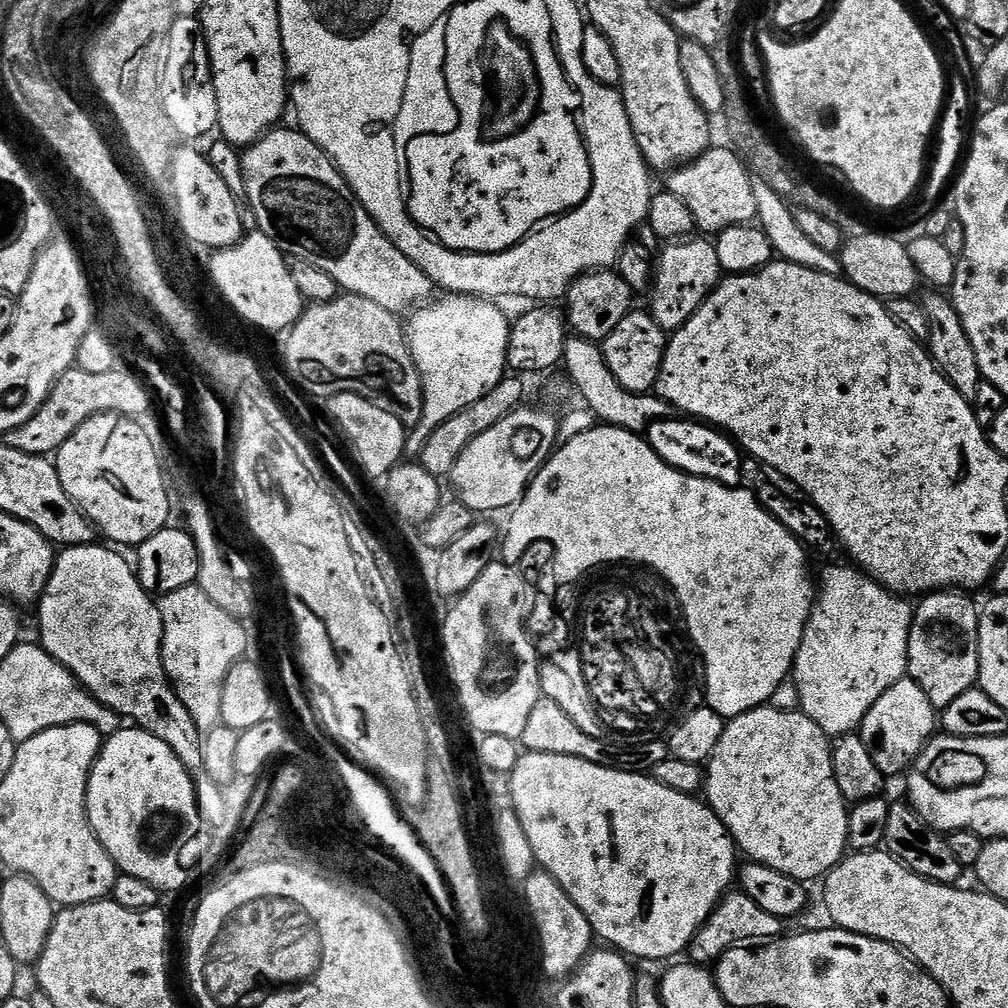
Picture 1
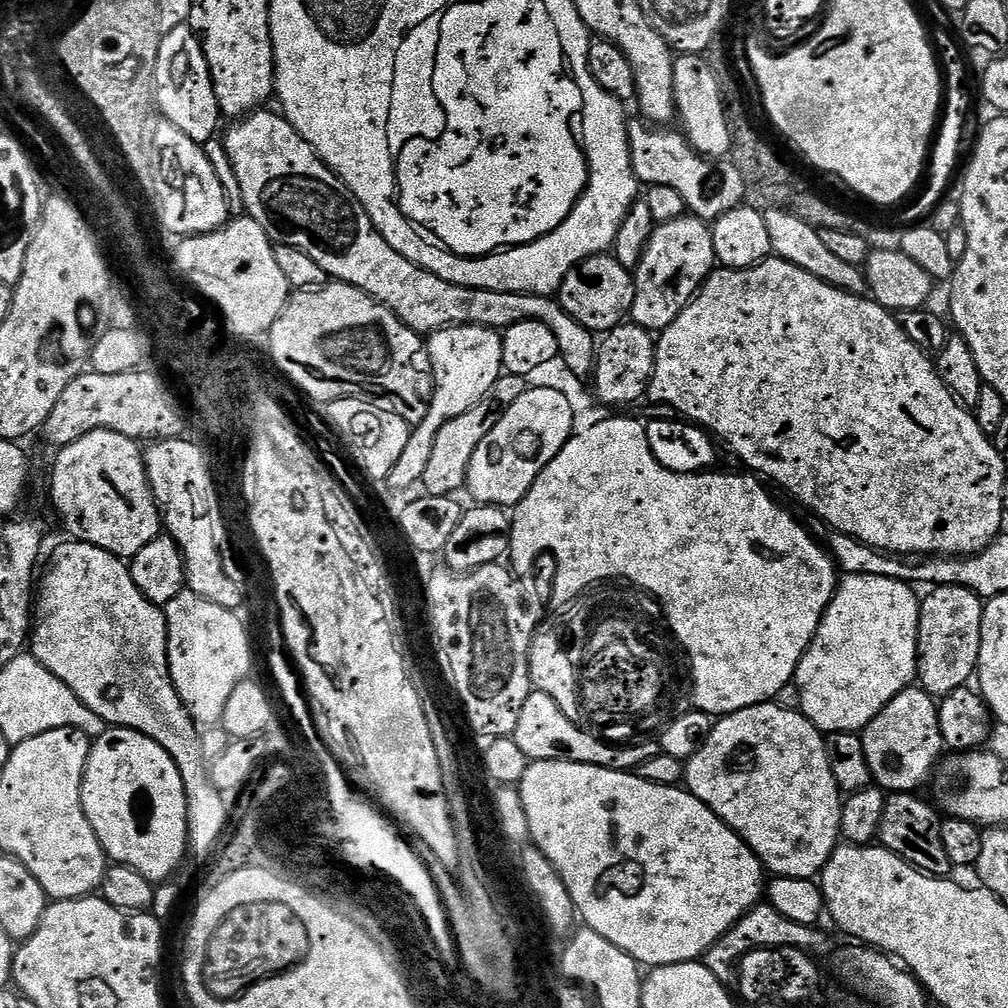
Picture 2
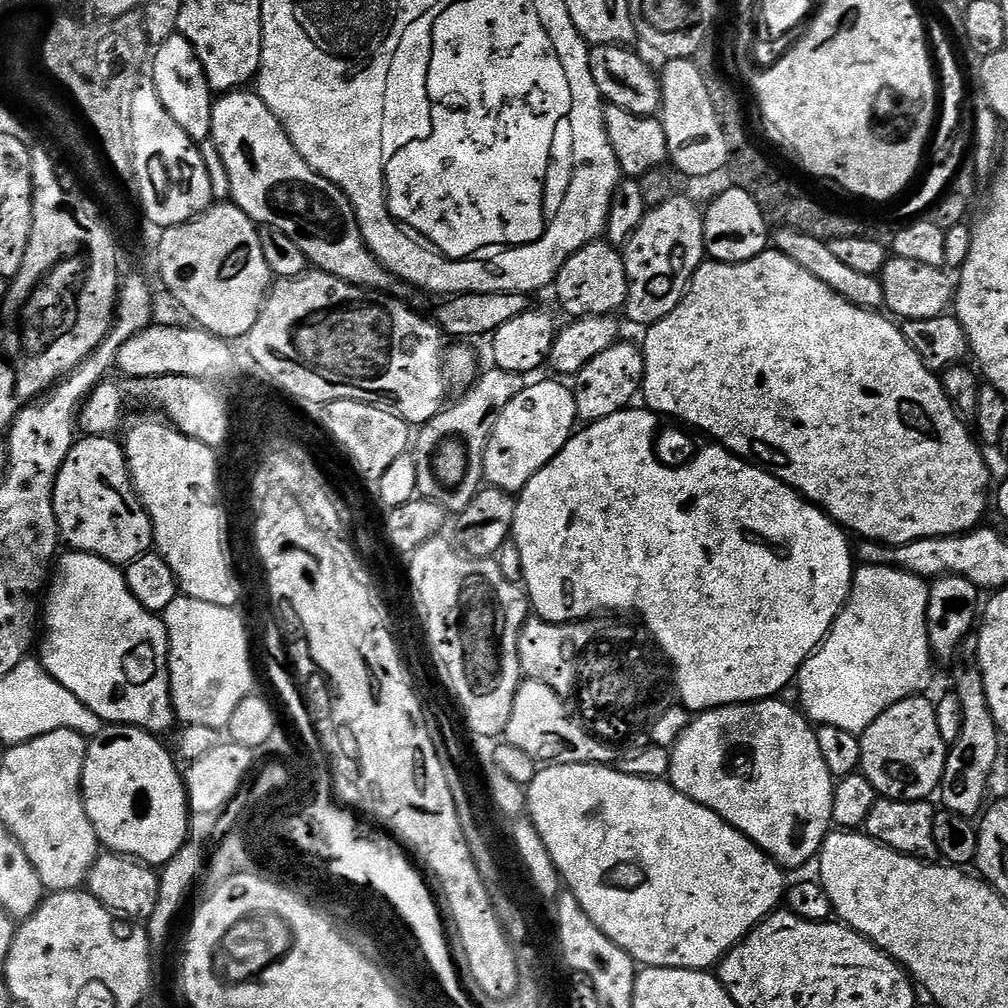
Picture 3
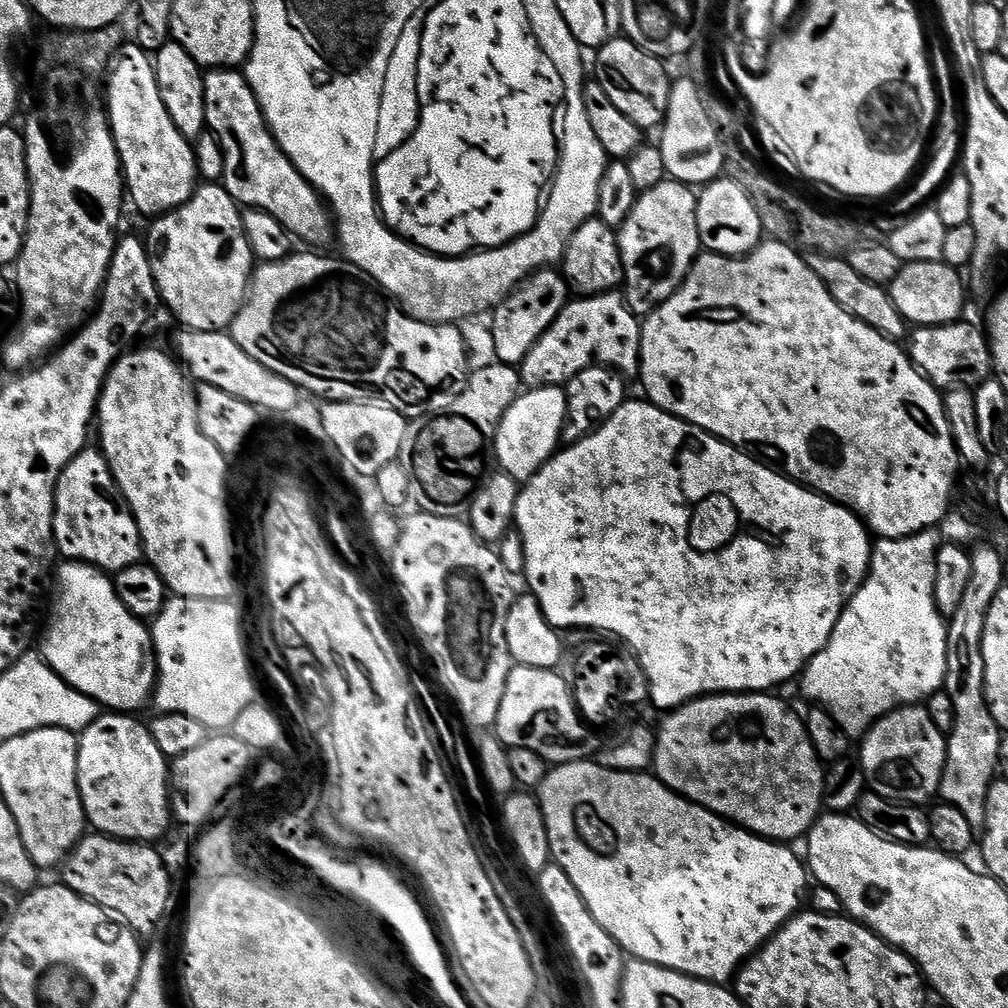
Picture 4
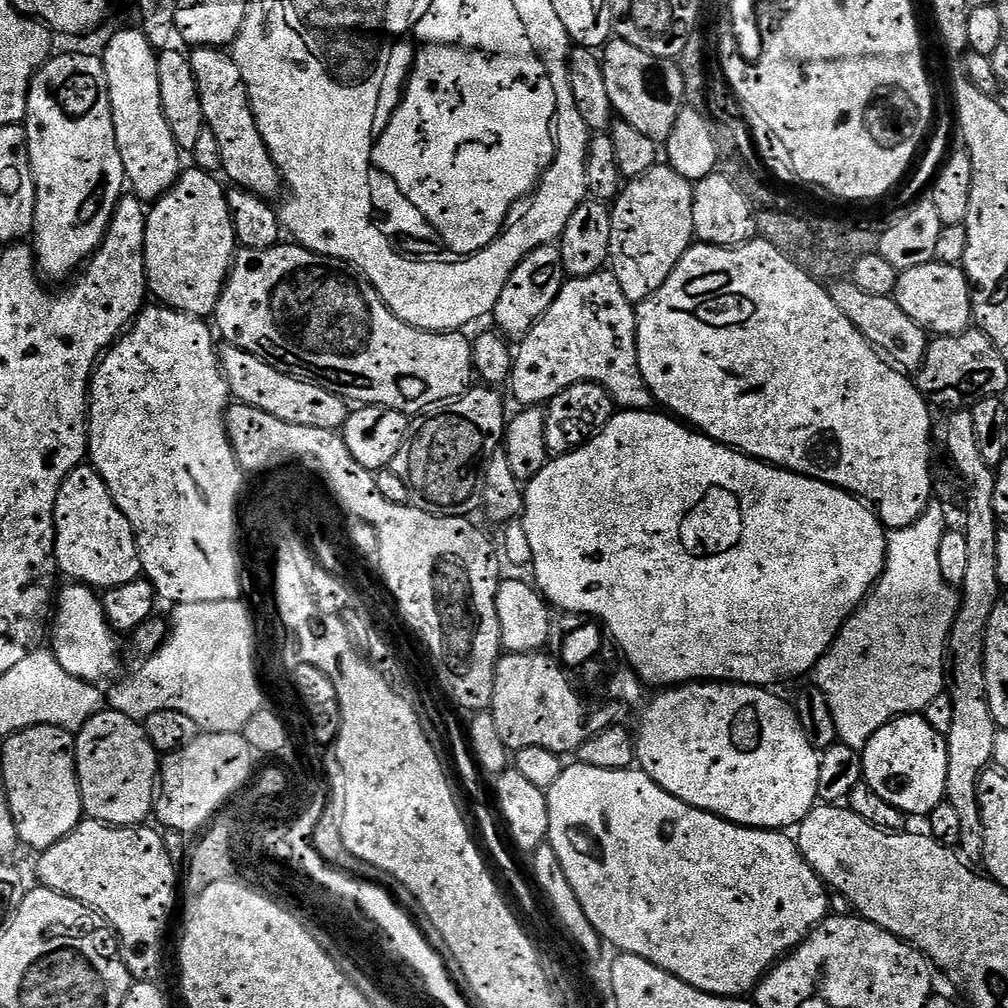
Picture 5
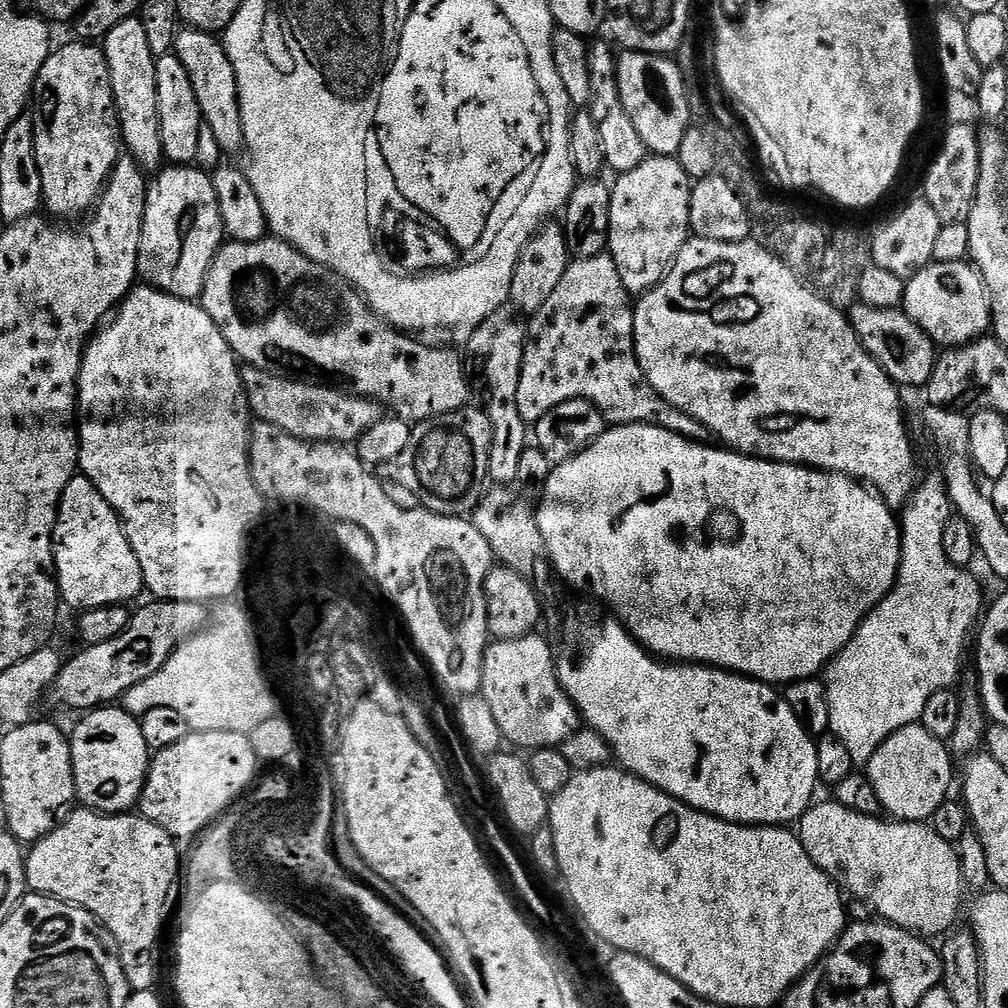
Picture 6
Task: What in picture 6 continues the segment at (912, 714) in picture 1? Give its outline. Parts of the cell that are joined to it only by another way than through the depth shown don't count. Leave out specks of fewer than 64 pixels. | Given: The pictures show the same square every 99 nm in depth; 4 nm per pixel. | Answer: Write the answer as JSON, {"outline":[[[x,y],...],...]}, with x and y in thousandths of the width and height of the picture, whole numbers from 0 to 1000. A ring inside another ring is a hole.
{"outline":[[[911,716],[883,728],[869,742],[867,752],[859,759],[859,769],[867,788],[871,788],[874,803],[893,815],[924,814],[927,804],[941,793],[946,751],[938,735],[927,732]]]}

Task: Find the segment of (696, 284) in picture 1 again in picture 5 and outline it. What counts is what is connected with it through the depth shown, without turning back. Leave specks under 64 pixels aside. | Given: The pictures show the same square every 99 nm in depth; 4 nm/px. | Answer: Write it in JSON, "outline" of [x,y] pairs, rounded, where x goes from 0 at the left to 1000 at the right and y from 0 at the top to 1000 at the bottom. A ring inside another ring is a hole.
{"outline":[[[652,162],[641,173],[637,173],[632,179],[622,180],[616,186],[614,194],[606,203],[607,219],[605,220],[605,248],[603,249],[603,262],[613,276],[613,284],[617,284],[617,292],[628,304],[636,302],[641,296],[648,294],[665,276],[669,264],[681,252],[681,248],[688,241],[690,229],[688,228],[688,192],[688,180],[682,179],[677,173],[673,173],[662,162]]]}

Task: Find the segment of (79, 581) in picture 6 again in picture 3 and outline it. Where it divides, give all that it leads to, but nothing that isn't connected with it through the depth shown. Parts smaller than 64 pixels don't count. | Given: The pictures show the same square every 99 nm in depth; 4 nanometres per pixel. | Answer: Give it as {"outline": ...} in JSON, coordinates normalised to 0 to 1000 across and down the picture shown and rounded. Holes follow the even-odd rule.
{"outline":[[[83,433],[76,436],[65,458],[62,458],[52,497],[61,537],[67,540],[66,543],[72,548],[93,550],[110,560],[126,562],[152,543],[151,519],[131,481],[127,455],[123,453],[123,441],[118,436],[111,433]]]}

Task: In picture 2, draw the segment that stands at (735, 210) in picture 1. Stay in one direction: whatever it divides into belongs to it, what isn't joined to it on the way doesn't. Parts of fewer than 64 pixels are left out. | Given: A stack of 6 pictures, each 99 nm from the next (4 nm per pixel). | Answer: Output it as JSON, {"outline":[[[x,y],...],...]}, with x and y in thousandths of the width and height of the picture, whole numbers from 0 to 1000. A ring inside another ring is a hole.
{"outline":[[[628,118],[623,125],[623,144],[625,145],[625,161],[632,179],[636,184],[646,185],[666,185],[677,196],[680,207],[686,213],[691,214],[693,218],[699,220],[709,220],[716,212],[724,208],[735,205],[739,201],[738,193],[744,190],[738,174],[732,169],[732,165],[727,163],[722,157],[707,157],[705,155],[695,155],[689,147],[683,141],[682,135],[678,130],[670,129],[663,125],[652,125],[644,123],[638,118]]]}

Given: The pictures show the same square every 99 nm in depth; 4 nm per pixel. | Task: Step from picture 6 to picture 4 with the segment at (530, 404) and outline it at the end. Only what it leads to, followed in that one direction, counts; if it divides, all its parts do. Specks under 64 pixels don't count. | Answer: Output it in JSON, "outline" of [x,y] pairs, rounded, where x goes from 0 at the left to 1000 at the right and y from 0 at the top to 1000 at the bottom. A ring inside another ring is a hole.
{"outline":[[[614,289],[564,297],[558,312],[554,312],[554,315],[546,323],[546,327],[542,327],[542,331],[538,331],[538,335],[514,363],[517,382],[521,386],[560,383],[582,365],[605,365],[620,375],[630,374],[635,368],[636,320],[636,314],[625,308],[623,299]]]}

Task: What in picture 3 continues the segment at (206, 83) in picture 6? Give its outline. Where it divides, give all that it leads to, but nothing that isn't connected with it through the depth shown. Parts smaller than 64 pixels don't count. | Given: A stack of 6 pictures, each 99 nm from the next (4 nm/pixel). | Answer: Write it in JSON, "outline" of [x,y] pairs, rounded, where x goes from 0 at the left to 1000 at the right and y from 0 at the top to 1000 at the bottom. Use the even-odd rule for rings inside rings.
{"outline":[[[235,89],[213,96],[208,137],[212,145],[216,145],[216,153],[220,153],[224,173],[228,173],[229,201],[235,202],[251,222],[272,224],[272,228],[280,228],[280,232],[287,234],[298,245],[300,252],[306,254],[307,263],[313,264],[316,269],[331,272],[354,286],[388,287],[391,275],[363,244],[347,196],[335,184],[315,173],[315,169],[312,169],[303,161],[300,153],[296,153],[292,141],[288,141],[276,117],[272,117],[268,105],[264,105],[264,101],[260,101],[260,97],[255,95],[253,90]]]}

